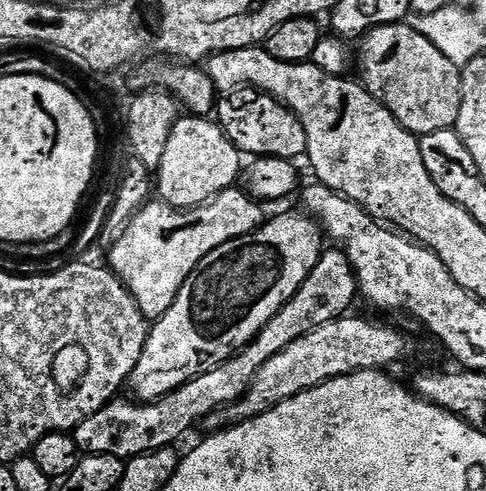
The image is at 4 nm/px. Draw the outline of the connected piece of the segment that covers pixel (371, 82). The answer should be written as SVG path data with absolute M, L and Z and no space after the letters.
M408 23L382 25L371 28L364 34L358 42L358 64L362 72L361 81L364 87L377 103L390 110L390 114L395 120L417 137L426 134L434 134L438 130L446 130L455 125L458 118L458 110L462 102L460 93L460 74L461 69L434 42L430 42L418 30L414 30Z

